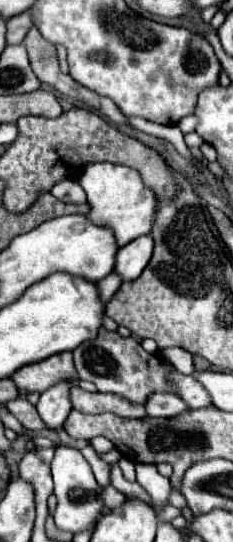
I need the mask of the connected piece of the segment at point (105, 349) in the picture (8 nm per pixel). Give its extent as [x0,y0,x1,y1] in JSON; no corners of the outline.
[73,328,173,404]

